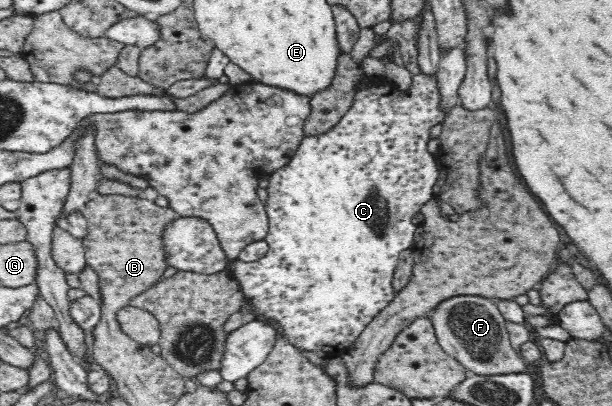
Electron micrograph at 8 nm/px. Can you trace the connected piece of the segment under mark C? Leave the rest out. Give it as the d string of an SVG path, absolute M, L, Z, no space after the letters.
M427 75L413 76L413 82L407 89L399 89L390 83L384 76L375 79L373 84L365 89L357 90L349 111L341 117L335 127L325 131L321 136L305 136L296 153L293 154L287 165L275 169L268 174L269 184L265 188L268 196L263 205L268 215L268 233L264 237L268 250L261 259L245 262L239 258L229 260L227 270L234 274L241 284L244 293L243 305L239 311L251 313L255 320L274 320L283 328L284 335L301 353L312 351L325 351L325 347L336 347L339 355L356 343L361 332L371 323L371 320L381 313L382 309L395 297L392 289L394 271L397 267L400 253L411 249L416 237L417 225L413 224L413 217L421 211L421 207L433 199L434 187L439 177L438 167L433 155L429 152L431 127L440 128L445 119L445 112L439 108L439 88L436 77Z

